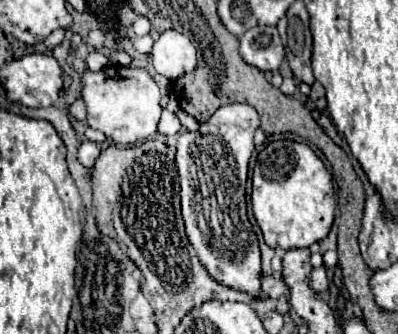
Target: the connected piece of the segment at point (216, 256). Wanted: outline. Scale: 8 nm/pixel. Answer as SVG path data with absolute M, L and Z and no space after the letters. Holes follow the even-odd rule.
M224 105L206 123L201 124L201 131L190 135L192 139L180 139L182 145L178 145L176 155L186 235L196 249L200 263L220 285L244 291L248 295L262 293L260 247L246 211L248 161L254 151L254 131L258 127L260 117L252 105ZM202 134L216 137L214 145L202 145ZM198 151L210 151L210 155L196 155Z

